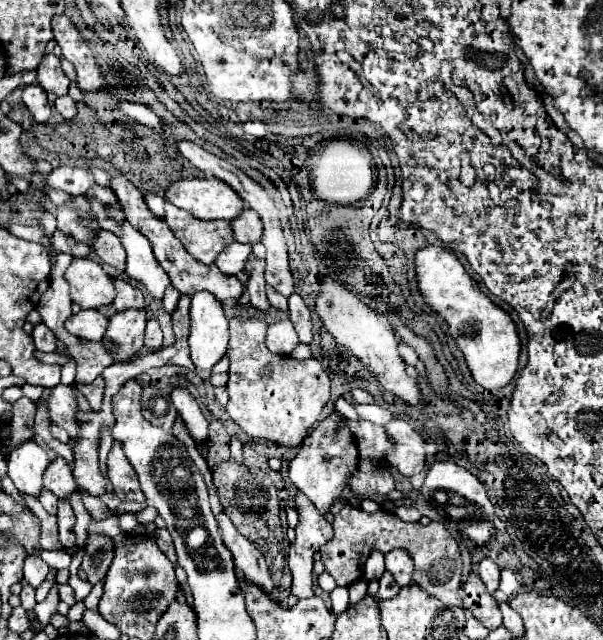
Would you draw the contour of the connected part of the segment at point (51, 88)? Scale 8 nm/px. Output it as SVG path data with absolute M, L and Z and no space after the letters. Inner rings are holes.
M49 53L37 67L37 83L47 91L53 93L57 97L67 95L69 91L69 77L63 73L59 57L55 57L53 53Z

